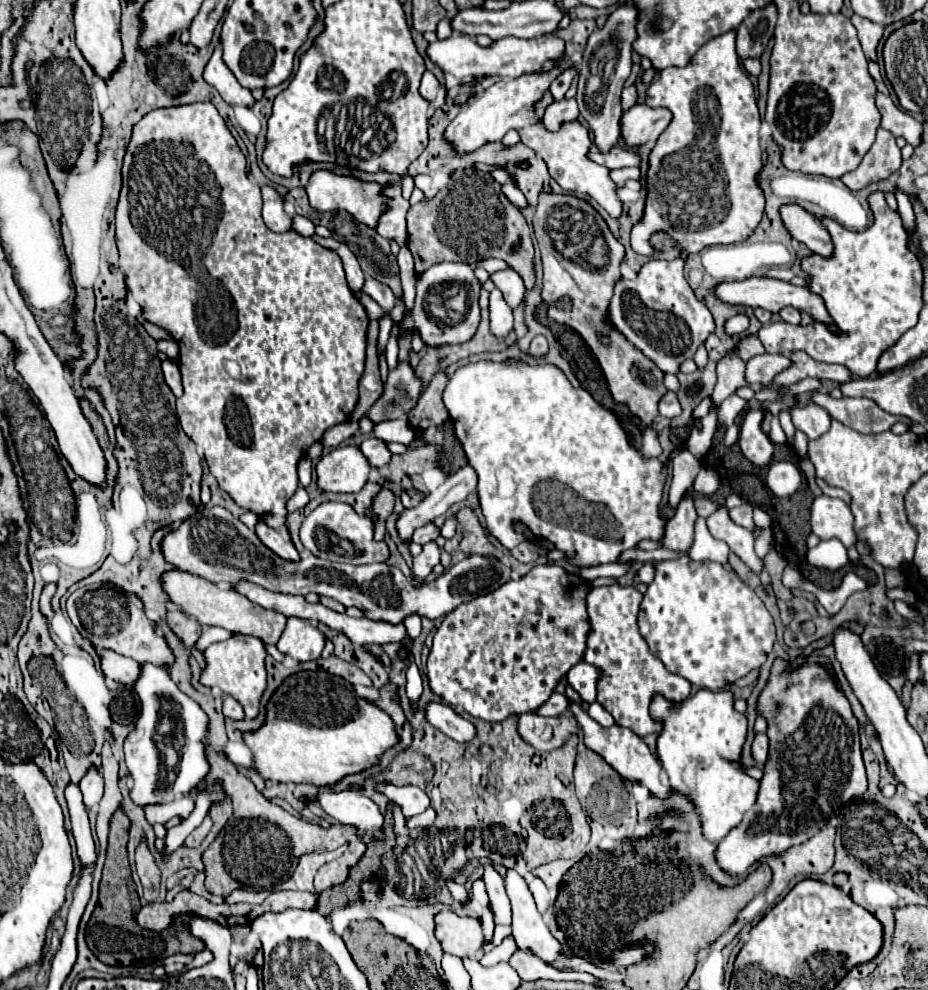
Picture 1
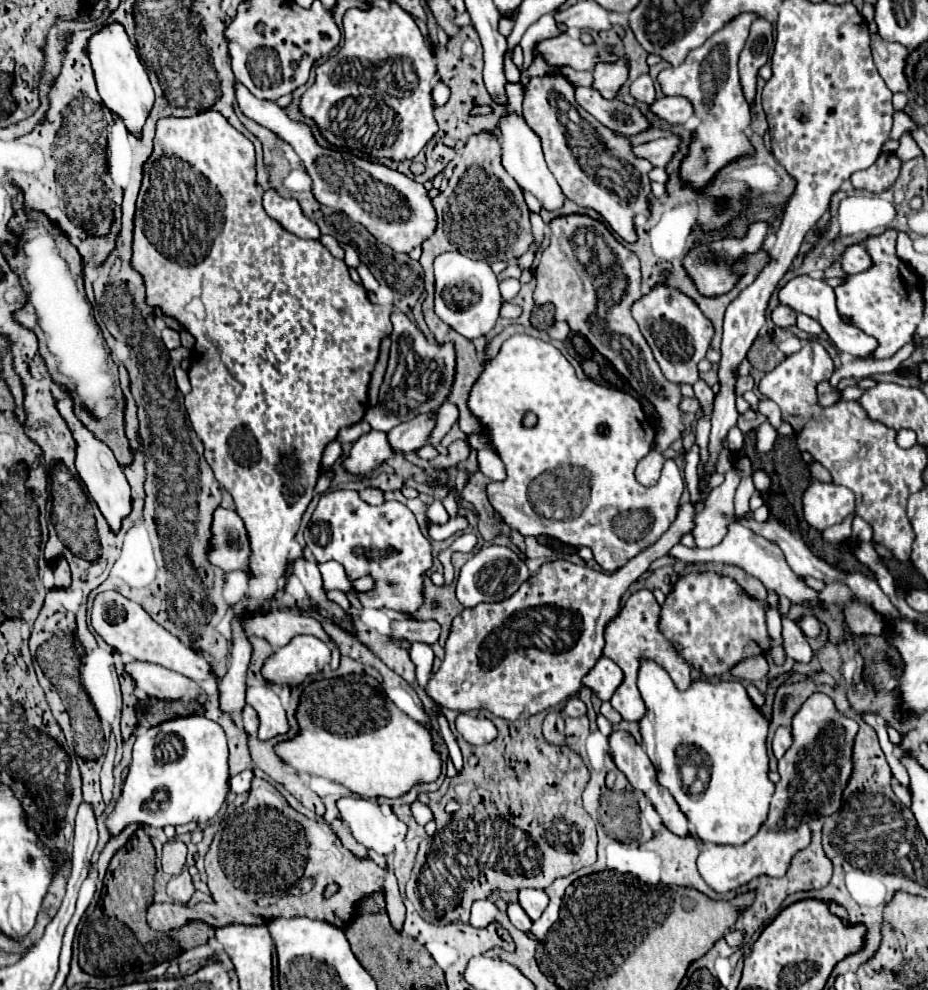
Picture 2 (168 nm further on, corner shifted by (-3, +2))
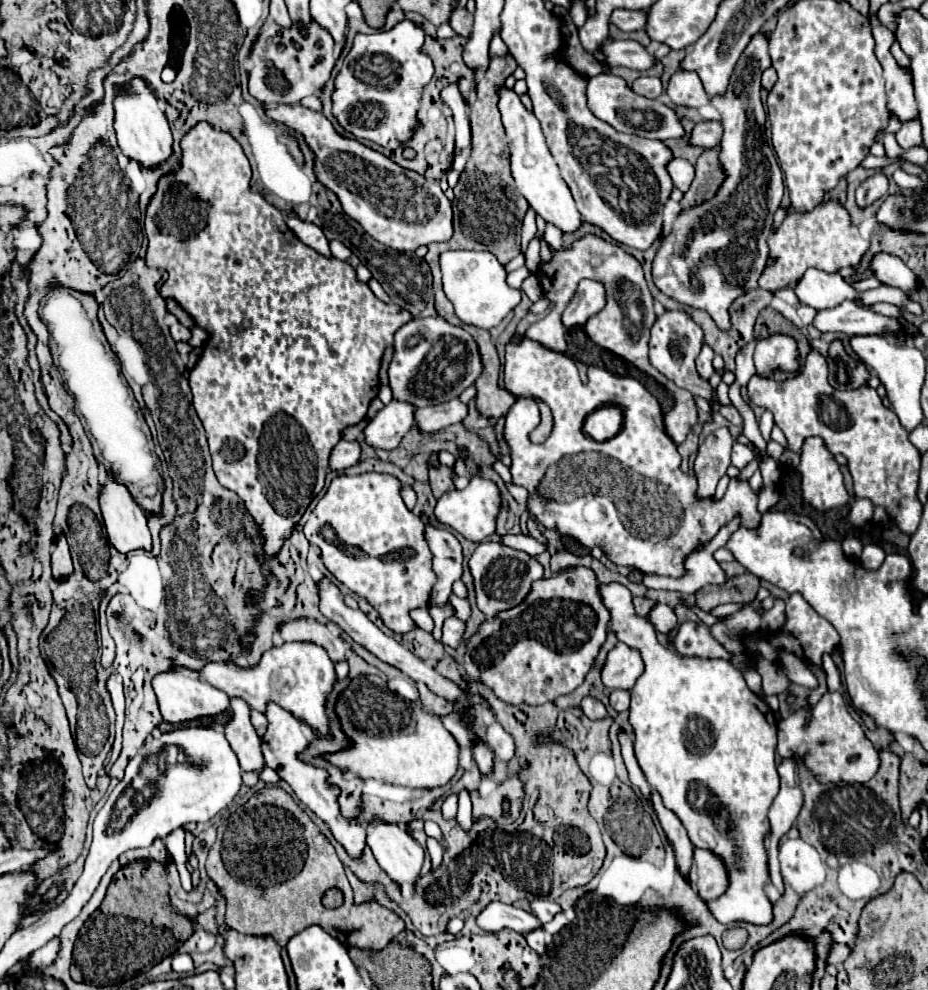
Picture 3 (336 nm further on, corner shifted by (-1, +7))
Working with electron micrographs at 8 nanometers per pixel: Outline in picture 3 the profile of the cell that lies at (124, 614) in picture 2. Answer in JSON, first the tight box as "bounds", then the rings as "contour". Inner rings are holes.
{"bounds":[199,642,335,738],"contour":[[[289,642],[279,648],[271,648],[263,654],[257,668],[239,668],[237,664],[207,664],[199,672],[201,680],[213,684],[215,688],[227,692],[233,698],[241,698],[249,704],[251,710],[263,712],[269,702],[285,708],[297,720],[305,722],[313,732],[323,738],[331,738],[329,734],[329,714],[325,712],[327,700],[335,686],[335,666],[329,660],[329,654],[311,642]]]}

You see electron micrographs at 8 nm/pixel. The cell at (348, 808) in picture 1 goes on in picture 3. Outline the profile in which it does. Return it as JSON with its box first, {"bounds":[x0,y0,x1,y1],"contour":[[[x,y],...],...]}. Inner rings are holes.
{"bounds":[367,822,425,890],"contour":[[[371,822],[367,828],[367,844],[395,884],[415,890],[425,850],[409,836],[405,826]]]}

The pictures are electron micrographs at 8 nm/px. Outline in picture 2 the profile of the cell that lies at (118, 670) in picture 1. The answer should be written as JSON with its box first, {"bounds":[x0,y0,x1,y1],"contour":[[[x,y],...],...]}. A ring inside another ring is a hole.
{"bounds":[125,661,203,699],"contour":[[[131,661],[125,663],[125,673],[133,679],[135,687],[157,699],[199,699],[203,695],[203,689],[197,683],[155,663]]]}

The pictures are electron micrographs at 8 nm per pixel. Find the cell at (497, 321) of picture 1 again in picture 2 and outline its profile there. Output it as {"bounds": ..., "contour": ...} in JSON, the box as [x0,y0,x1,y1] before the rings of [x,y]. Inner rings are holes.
{"bounds":[499,279,521,299],"contour":[[[507,279],[507,281],[501,281],[499,287],[501,287],[501,297],[503,299],[513,299],[517,295],[521,283],[519,283],[519,279]]]}

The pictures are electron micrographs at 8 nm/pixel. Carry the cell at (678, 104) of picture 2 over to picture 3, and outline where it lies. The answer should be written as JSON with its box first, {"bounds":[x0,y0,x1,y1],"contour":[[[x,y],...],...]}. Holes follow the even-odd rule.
{"bounds":[667,70,709,108],"contour":[[[677,70],[671,76],[667,94],[673,100],[673,104],[687,106],[687,108],[699,108],[699,106],[703,106],[703,104],[709,102],[709,96],[703,90],[703,84],[701,84],[697,72]]]}

